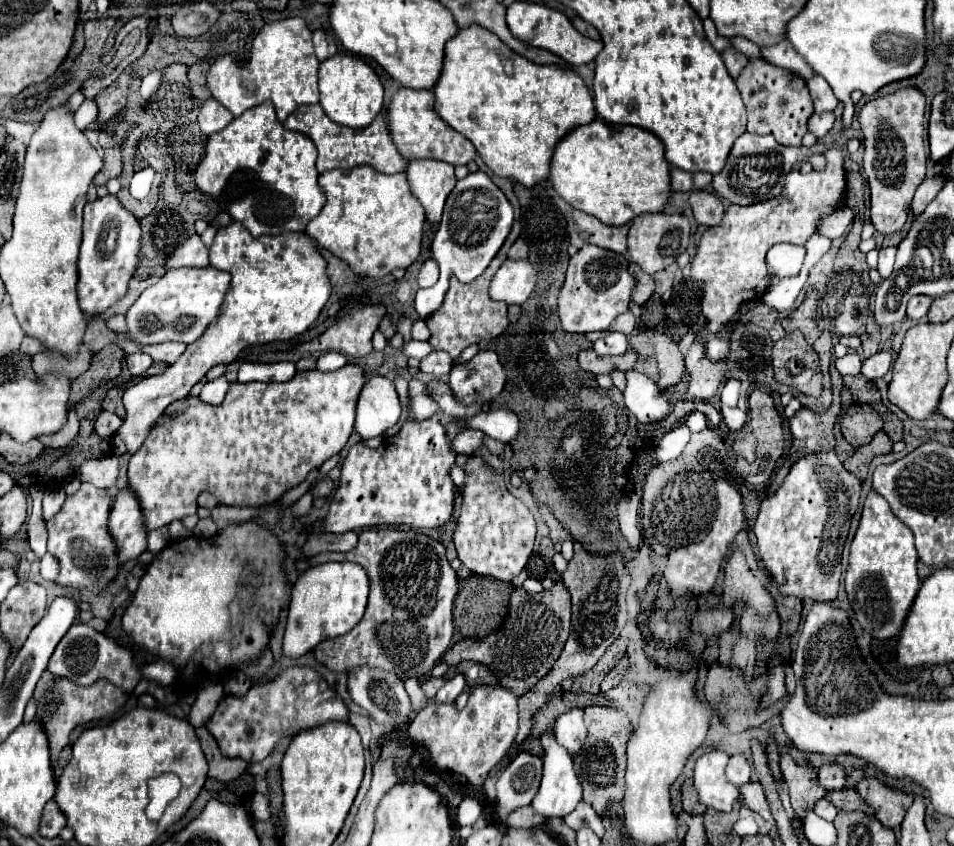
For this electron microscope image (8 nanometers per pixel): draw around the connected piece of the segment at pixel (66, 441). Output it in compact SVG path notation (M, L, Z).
M70 411L70 413L68 413L68 421L66 421L66 425L64 425L58 433L54 433L54 435L46 435L46 437L40 437L38 441L42 441L44 447L54 447L54 449L68 447L68 445L74 441L74 437L78 435L78 425L80 425L78 415L76 415L74 411Z

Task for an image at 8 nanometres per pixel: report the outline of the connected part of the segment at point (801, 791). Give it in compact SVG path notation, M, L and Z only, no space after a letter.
M788 753L780 757L780 771L790 789L790 801L796 811L796 817L802 819L804 811L812 809L814 803L826 795L826 789L818 785L818 771L810 763L794 763Z

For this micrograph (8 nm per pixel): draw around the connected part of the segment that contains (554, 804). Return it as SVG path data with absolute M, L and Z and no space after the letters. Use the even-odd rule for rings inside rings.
M552 729L542 735L542 745L546 751L544 753L544 775L542 775L540 789L538 789L536 797L532 799L532 807L536 813L540 813L544 817L564 817L570 811L574 811L574 807L582 801L582 785L580 785L578 775L574 773L572 757L556 743Z

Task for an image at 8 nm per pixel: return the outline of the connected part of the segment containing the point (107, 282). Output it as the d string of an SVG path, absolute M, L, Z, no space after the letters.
M104 195L96 201L88 201L84 207L84 237L78 255L78 299L86 315L104 313L108 307L118 303L132 279L142 247L140 223L130 215L116 195Z

